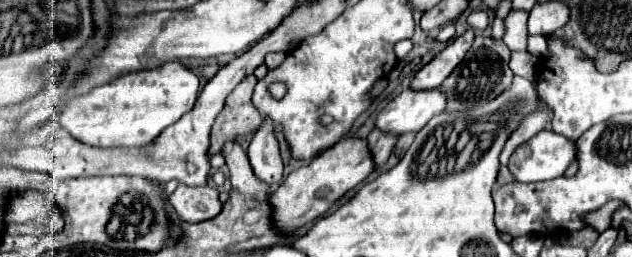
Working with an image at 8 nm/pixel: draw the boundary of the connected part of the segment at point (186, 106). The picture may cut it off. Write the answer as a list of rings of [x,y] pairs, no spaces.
[[[177,61],[165,63],[163,67],[157,69],[121,75],[119,79],[115,79],[115,83],[107,83],[79,99],[73,99],[59,115],[59,125],[65,131],[69,131],[71,137],[93,147],[135,147],[151,143],[151,139],[155,139],[155,135],[159,135],[165,127],[177,123],[185,113],[189,113],[195,105],[197,93],[199,93],[199,79],[191,69],[183,67]]]

